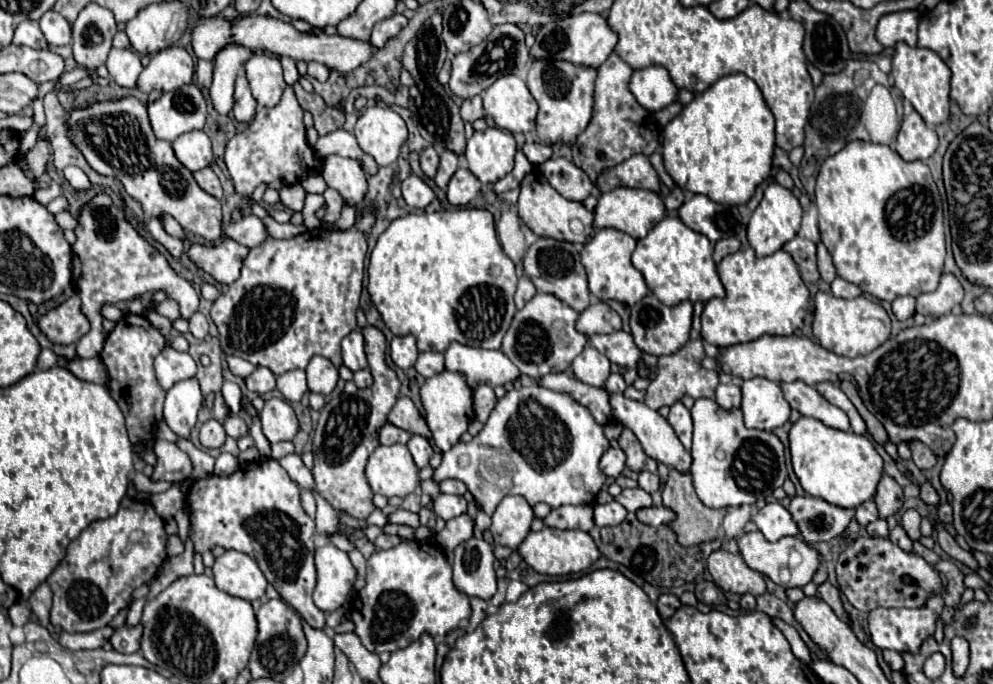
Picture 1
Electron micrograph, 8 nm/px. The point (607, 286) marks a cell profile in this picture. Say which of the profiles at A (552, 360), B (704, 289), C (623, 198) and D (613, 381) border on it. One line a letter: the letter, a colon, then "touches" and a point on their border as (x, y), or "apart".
A: apart
B: touches (637, 268)
C: touches (618, 230)
D: apart

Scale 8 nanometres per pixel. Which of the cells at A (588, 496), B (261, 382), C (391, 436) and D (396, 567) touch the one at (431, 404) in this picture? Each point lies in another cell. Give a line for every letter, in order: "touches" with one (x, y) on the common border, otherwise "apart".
A: touches (451, 447)
B: apart
C: apart
D: apart

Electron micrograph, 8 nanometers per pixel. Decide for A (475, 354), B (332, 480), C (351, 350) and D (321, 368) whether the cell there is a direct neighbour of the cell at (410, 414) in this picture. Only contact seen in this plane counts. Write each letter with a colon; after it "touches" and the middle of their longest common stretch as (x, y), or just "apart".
A: apart
B: touches (391, 408)
C: apart
D: apart

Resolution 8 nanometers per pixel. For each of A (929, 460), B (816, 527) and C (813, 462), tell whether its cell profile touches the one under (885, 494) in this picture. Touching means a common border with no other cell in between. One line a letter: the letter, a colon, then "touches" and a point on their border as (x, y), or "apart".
A: apart
B: apart
C: touches (877, 486)

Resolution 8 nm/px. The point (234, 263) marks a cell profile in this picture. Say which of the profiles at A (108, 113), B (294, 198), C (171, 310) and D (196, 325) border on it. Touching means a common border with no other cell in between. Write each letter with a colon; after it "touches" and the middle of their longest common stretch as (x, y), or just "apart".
A: touches (213, 243)
B: apart
C: apart
D: apart

